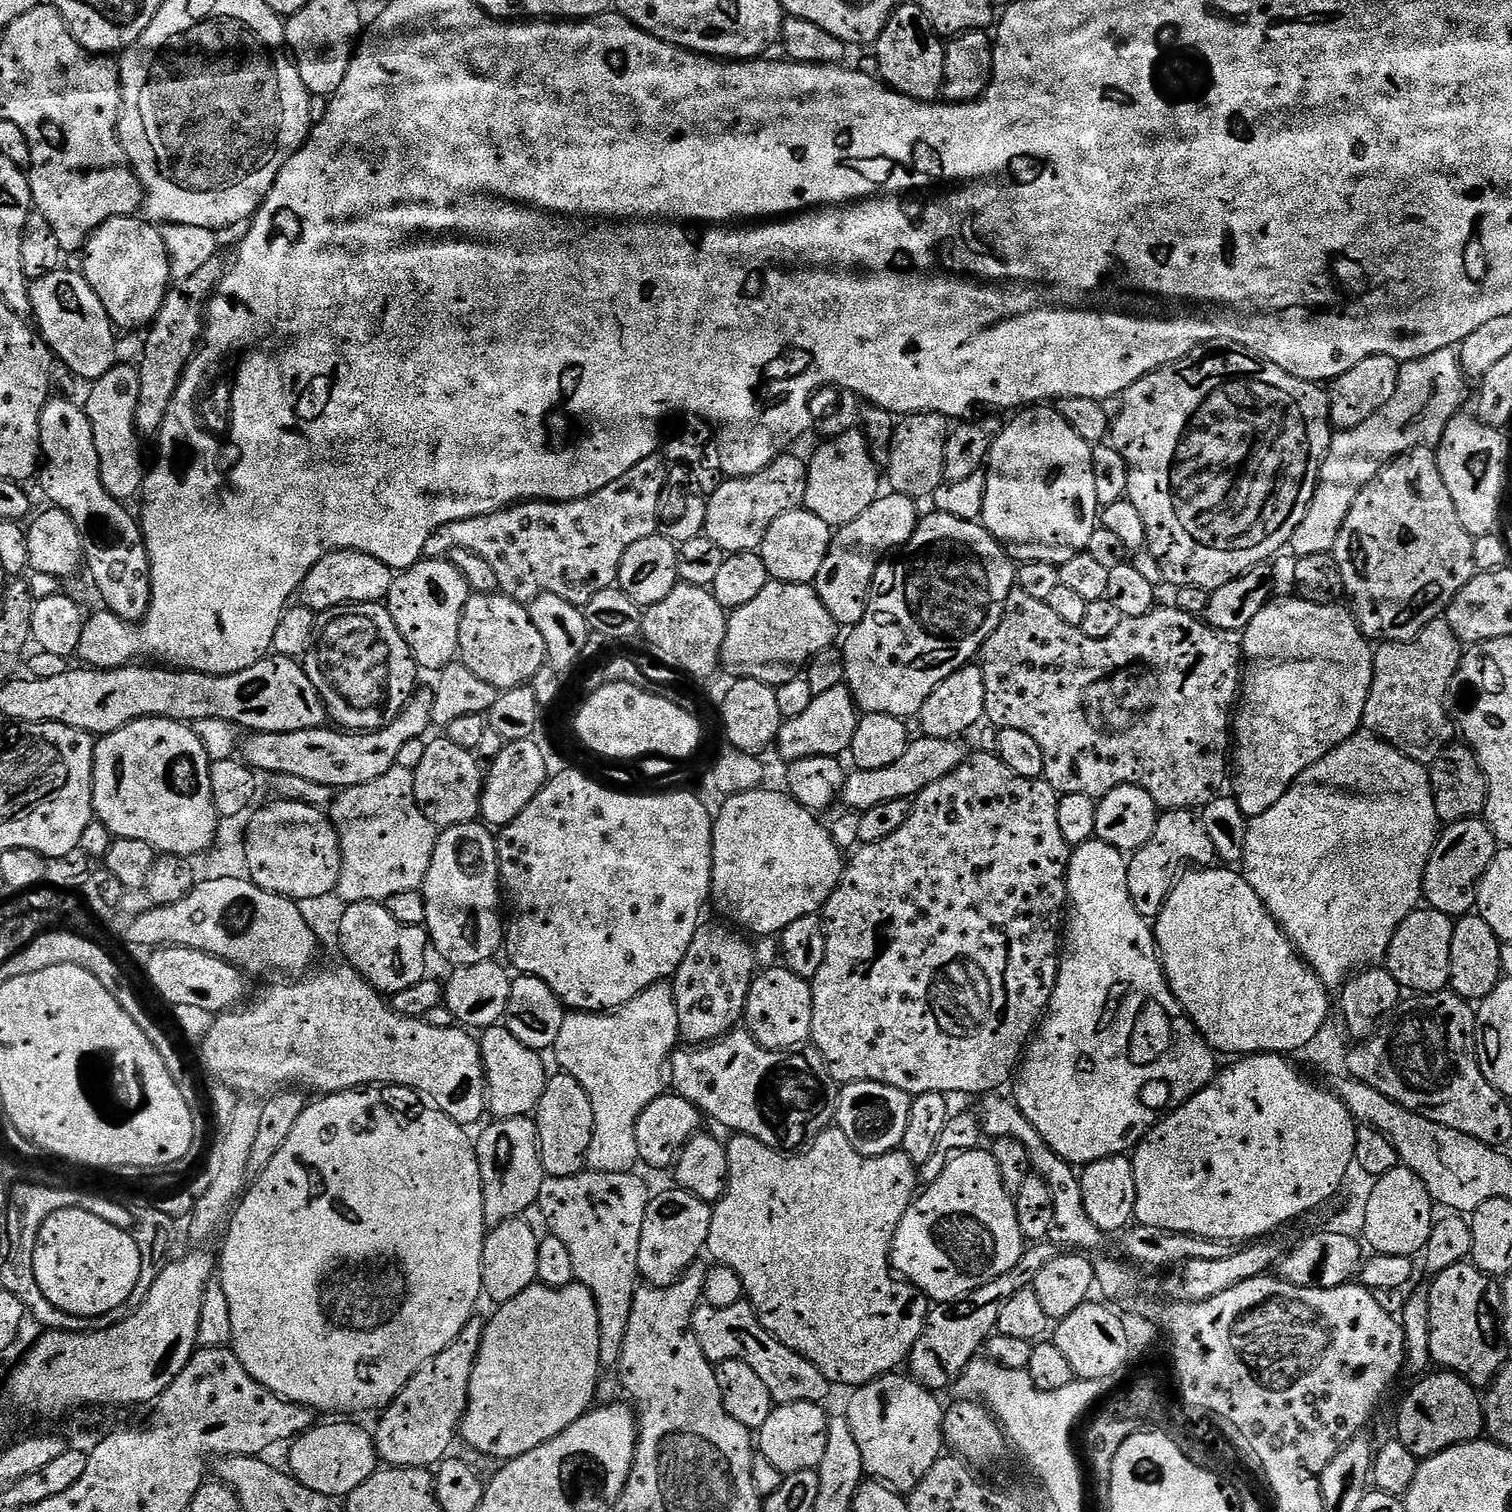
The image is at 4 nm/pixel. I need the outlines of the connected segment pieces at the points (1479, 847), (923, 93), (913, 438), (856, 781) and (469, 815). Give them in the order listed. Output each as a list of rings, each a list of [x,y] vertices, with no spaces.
[[[1483,819],[1463,820],[1449,824],[1436,837],[1436,845],[1428,859],[1424,875],[1424,895],[1427,907],[1453,918],[1467,916],[1476,902],[1476,883],[1497,850],[1496,835]]]
[[[914,2],[897,5],[874,45],[879,77],[898,93],[916,101],[933,103],[943,91],[945,76],[945,43],[933,28],[926,12]]]
[[[919,412],[905,416],[895,425],[892,445],[889,447],[889,462],[886,467],[886,484],[892,492],[909,496],[911,500],[931,498],[940,484],[945,483],[944,459],[946,442],[950,431],[949,417],[933,412]]]
[[[921,735],[920,740],[913,739],[908,745],[906,754],[898,758],[898,762],[886,766],[882,770],[862,770],[856,768],[849,771],[844,778],[844,791],[842,804],[845,809],[862,813],[870,810],[870,806],[879,806],[881,802],[894,802],[895,800],[911,801],[926,786],[938,782],[938,778],[946,778],[966,755],[966,749],[960,745],[959,739],[943,740]]]
[[[447,738],[429,739],[426,743],[426,755],[422,757],[422,762],[418,762],[414,772],[416,805],[440,830],[479,821],[484,777],[481,761],[475,751],[463,749]]]

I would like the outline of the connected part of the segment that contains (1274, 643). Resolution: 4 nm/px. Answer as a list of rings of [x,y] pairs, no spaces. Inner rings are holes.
[[[1273,598],[1269,600],[1266,607],[1258,610],[1258,614],[1254,614],[1254,622],[1250,622],[1250,626],[1242,633],[1242,695],[1239,697],[1238,711],[1234,716],[1235,748],[1234,767],[1230,772],[1230,795],[1236,799],[1242,814],[1246,817],[1251,818],[1270,810],[1270,806],[1274,806],[1274,802],[1278,802],[1278,798],[1282,798],[1282,794],[1286,794],[1286,790],[1290,790],[1292,783],[1310,766],[1314,766],[1314,762],[1318,762],[1330,750],[1334,750],[1356,732],[1361,731],[1366,698],[1370,694],[1370,686],[1374,678],[1374,662],[1372,661],[1374,648],[1368,637],[1361,632],[1351,611],[1347,607],[1340,607],[1339,603],[1315,604],[1299,598]]]

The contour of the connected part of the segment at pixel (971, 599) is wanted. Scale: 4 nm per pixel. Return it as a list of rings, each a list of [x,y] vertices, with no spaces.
[[[937,511],[931,515],[917,523],[914,534],[899,549],[893,564],[885,558],[876,567],[866,614],[851,625],[849,632],[852,633],[842,644],[846,662],[844,684],[861,713],[919,717],[926,698],[934,694],[937,686],[950,678],[954,670],[977,659],[986,638],[994,634],[1006,598],[1016,584],[1017,565],[1004,545],[985,530],[983,523]]]

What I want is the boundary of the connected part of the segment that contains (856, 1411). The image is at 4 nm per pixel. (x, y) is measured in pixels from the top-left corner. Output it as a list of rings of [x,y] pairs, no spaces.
[[[889,1374],[887,1376],[879,1376],[877,1380],[870,1381],[869,1384],[861,1384],[859,1388],[851,1393],[852,1396],[848,1400],[848,1409],[846,1415],[850,1422],[850,1430],[854,1430],[854,1438],[858,1441],[858,1450],[862,1450],[862,1462],[864,1463],[864,1471],[869,1477],[875,1478],[882,1484],[888,1485],[895,1492],[907,1494],[912,1492],[918,1486],[918,1482],[922,1482],[922,1478],[926,1478],[926,1474],[930,1474],[930,1466],[934,1466],[934,1462],[939,1460],[946,1448],[944,1439],[944,1413],[945,1405],[940,1405],[940,1400],[935,1391],[931,1388],[924,1388],[920,1383],[912,1379],[911,1375]]]

